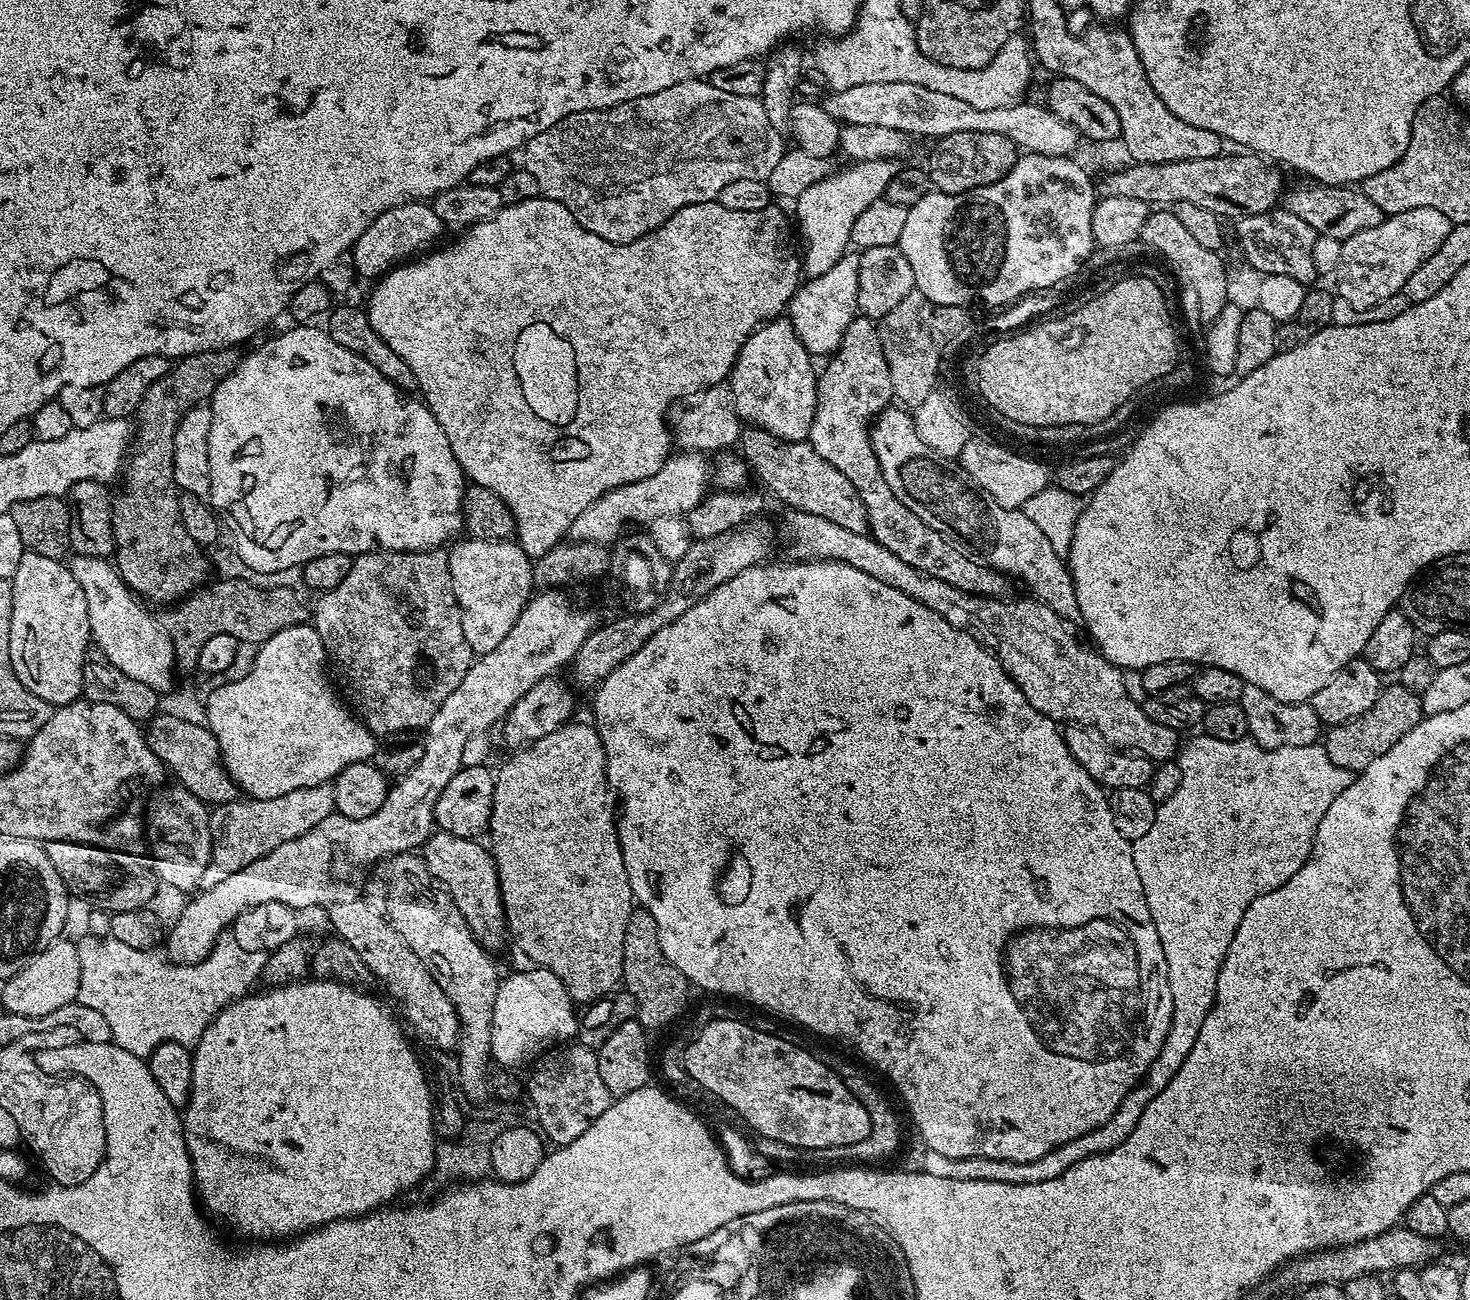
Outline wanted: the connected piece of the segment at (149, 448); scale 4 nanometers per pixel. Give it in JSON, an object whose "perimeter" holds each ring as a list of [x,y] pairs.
{"perimeter":[[[234,347],[179,357],[169,367],[166,375],[158,378],[158,382],[154,382],[154,386],[146,390],[140,407],[134,413],[136,423],[134,439],[122,469],[124,489],[120,493],[118,491],[115,493],[112,502],[112,525],[116,543],[114,567],[133,593],[145,601],[153,600],[156,604],[164,604],[163,606],[175,605],[209,579],[207,578],[208,560],[200,553],[203,552],[202,546],[194,542],[190,534],[186,534],[186,526],[182,526],[182,514],[178,510],[180,492],[174,482],[172,469],[174,466],[174,430],[177,422],[186,414],[186,410],[193,408],[195,404],[211,401],[214,390],[222,382],[222,378],[226,378],[235,370],[241,355],[241,349]]]}

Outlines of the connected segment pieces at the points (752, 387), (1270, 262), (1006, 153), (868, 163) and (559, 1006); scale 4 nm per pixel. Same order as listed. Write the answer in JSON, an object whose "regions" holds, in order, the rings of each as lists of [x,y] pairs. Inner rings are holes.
{"regions":[[[[787,318],[765,320],[746,338],[732,367],[730,387],[741,421],[783,440],[807,441],[816,409],[817,369]]],[[[1277,206],[1271,212],[1241,216],[1235,224],[1240,248],[1249,264],[1257,268],[1257,273],[1265,276],[1286,274],[1286,278],[1298,278],[1298,282],[1305,286],[1317,283],[1318,273],[1314,266],[1317,234],[1313,228],[1306,226],[1306,222],[1302,222],[1302,218],[1298,218],[1298,214],[1290,214],[1283,207]]],[[[959,132],[939,137],[933,144],[936,145],[928,156],[926,171],[938,192],[969,192],[998,182],[1014,166],[1018,155],[1016,144],[1010,138],[1002,138],[1002,134]]],[[[895,159],[855,161],[848,166],[852,168],[844,168],[841,172],[836,170],[823,176],[818,183],[810,186],[810,190],[804,190],[794,202],[794,220],[802,237],[802,272],[805,277],[826,274],[826,270],[830,270],[830,266],[837,264],[844,253],[849,251],[858,214],[862,214],[866,206],[883,197],[890,178],[894,178],[898,171],[896,163]]],[[[528,966],[525,972],[516,972],[513,976],[505,975],[494,998],[494,1018],[490,1034],[493,1061],[497,1065],[500,1063],[508,1068],[516,1068],[527,1060],[535,1061],[545,1052],[571,1041],[578,1032],[578,1012],[575,1010],[577,1011],[566,986],[562,986],[562,982],[554,974],[550,974],[550,970],[539,966]]]]}

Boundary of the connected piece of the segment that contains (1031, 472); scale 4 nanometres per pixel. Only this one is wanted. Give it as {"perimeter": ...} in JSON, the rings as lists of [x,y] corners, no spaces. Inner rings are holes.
{"perimeter":[[[974,438],[962,446],[958,464],[983,495],[998,502],[998,506],[1007,508],[1023,509],[1026,498],[1034,498],[1038,490],[1049,487],[1050,484],[1050,468],[1042,461],[1031,460],[1019,450],[1005,450],[992,447],[992,444],[979,444]]]}

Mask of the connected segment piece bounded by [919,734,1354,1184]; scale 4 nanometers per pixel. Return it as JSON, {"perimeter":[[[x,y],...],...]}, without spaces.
{"perimeter":[[[1196,735],[1178,753],[1178,763],[1182,770],[1182,782],[1178,790],[1170,794],[1170,798],[1159,801],[1149,832],[1132,841],[1134,866],[1138,870],[1138,878],[1146,894],[1146,906],[1150,906],[1150,914],[1166,954],[1166,970],[1170,982],[1172,1021],[1166,1042],[1162,1042],[1162,1048],[1158,1050],[1158,1058],[1154,1058],[1143,1080],[1130,1090],[1130,1094],[1126,1094],[1126,1098],[1122,1098],[1122,1106],[1118,1106],[1118,1110],[1110,1114],[1106,1122],[1082,1138],[1074,1138],[1074,1142],[1052,1148],[1050,1154],[1042,1154],[1042,1158],[1034,1158],[1034,1162],[1006,1162],[985,1156],[946,1158],[946,1154],[925,1151],[919,1167],[926,1174],[934,1174],[934,1178],[954,1178],[958,1182],[1046,1182],[1050,1178],[1058,1178],[1069,1166],[1082,1162],[1082,1158],[1109,1152],[1126,1142],[1130,1130],[1134,1130],[1146,1106],[1159,1092],[1166,1090],[1166,1082],[1178,1074],[1182,1062],[1186,1062],[1186,1054],[1194,1050],[1198,1030],[1202,1030],[1202,1022],[1216,1002],[1218,970],[1226,950],[1230,950],[1230,938],[1234,938],[1238,922],[1242,922],[1242,914],[1246,914],[1246,906],[1250,906],[1254,898],[1270,890],[1278,890],[1278,886],[1298,874],[1312,852],[1312,843],[1318,822],[1322,822],[1322,814],[1330,810],[1330,802],[1334,802],[1334,798],[1338,798],[1338,794],[1342,794],[1342,790],[1346,790],[1354,778],[1350,770],[1334,766],[1319,743],[1310,746],[1282,746],[1278,750],[1270,750],[1258,746],[1250,738],[1238,742],[1221,742],[1219,738]]]}

